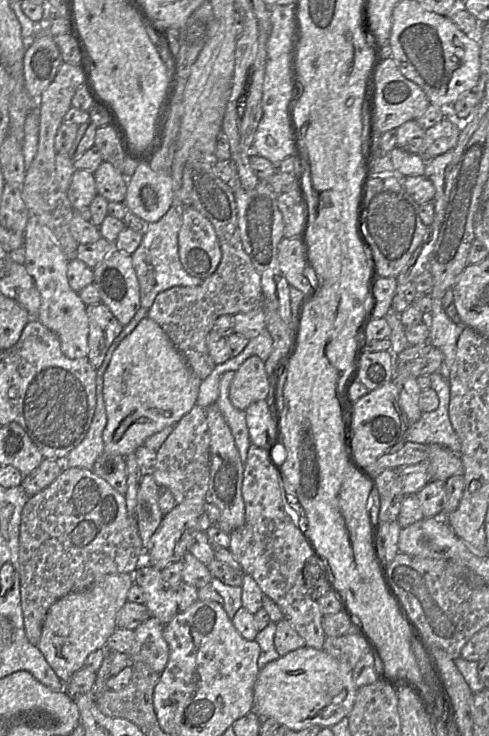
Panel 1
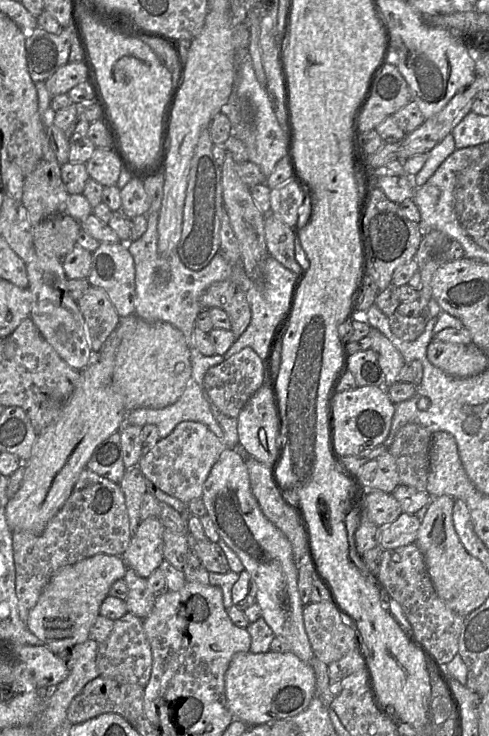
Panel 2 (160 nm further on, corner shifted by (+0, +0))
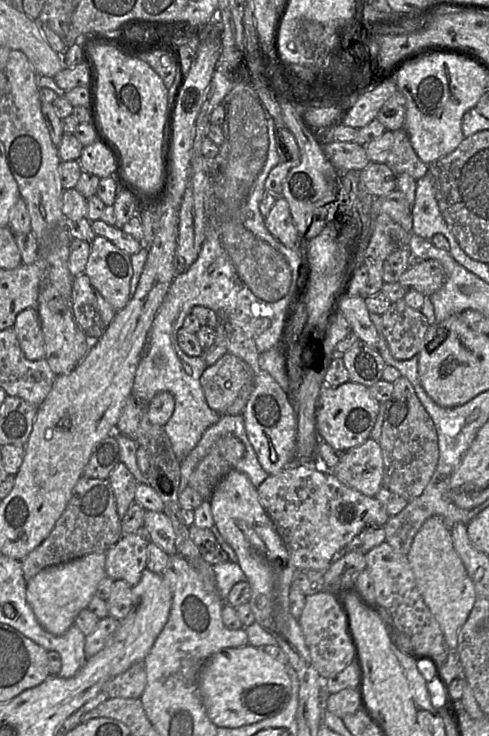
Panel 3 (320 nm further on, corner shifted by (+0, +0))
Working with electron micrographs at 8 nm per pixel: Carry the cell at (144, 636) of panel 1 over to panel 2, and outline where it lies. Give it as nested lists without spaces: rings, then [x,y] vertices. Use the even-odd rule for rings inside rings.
[[[126,613],[114,621],[108,638],[98,643],[96,665],[100,676],[113,679],[121,684],[135,684],[145,687],[152,672],[152,651],[143,629],[143,620]]]

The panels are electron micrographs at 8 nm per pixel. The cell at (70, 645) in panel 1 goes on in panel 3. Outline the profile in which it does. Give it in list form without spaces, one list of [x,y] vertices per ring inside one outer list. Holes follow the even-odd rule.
[[[91,553],[44,568],[29,580],[26,599],[43,628],[51,634],[62,635],[74,625],[76,616],[96,595],[100,581],[107,577],[105,562],[105,553]]]

